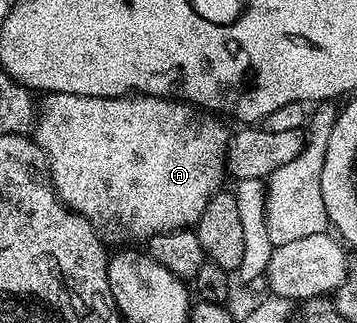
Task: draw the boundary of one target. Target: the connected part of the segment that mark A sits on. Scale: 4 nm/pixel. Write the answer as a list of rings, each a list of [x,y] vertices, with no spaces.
[[[48,93],[42,99],[44,101],[41,101],[41,108],[38,110],[37,120],[33,126],[33,140],[43,150],[49,169],[51,165],[50,180],[54,184],[55,193],[70,209],[80,213],[104,242],[112,246],[115,244],[115,247],[123,247],[128,243],[146,243],[150,237],[158,233],[198,225],[205,211],[205,203],[209,203],[213,194],[224,188],[223,177],[225,178],[229,132],[227,133],[226,127],[219,122],[222,120],[210,111],[204,111],[197,105],[188,105],[185,101],[177,101],[170,97],[148,97],[146,93],[125,97],[86,97],[72,93]]]

